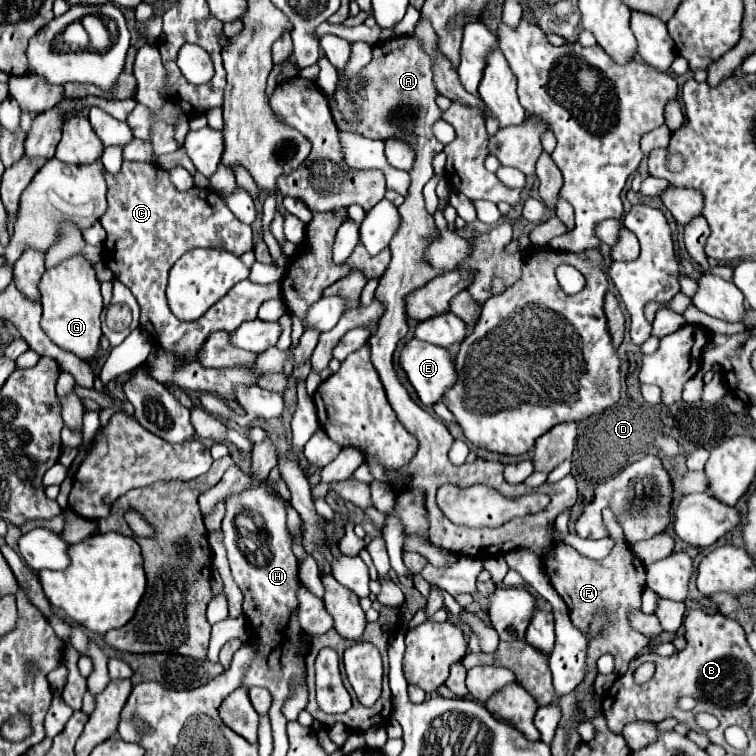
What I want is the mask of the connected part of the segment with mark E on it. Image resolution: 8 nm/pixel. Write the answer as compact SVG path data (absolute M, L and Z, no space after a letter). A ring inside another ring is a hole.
M412 338L402 350L402 368L418 392L420 402L428 408L440 402L442 394L458 380L450 352L418 338Z

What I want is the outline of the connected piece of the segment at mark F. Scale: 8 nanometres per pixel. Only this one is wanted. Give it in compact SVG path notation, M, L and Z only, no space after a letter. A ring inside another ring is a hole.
M604 510L604 522L608 526L610 536L616 540L616 546L612 548L610 556L606 556L602 562L588 560L586 556L582 556L568 544L552 546L552 550L542 560L552 586L568 604L572 624L588 638L588 674L584 676L584 682L580 682L580 686L574 690L580 698L580 710L584 714L584 722L588 722L596 716L596 706L592 706L592 702L596 702L596 696L592 696L592 692L590 692L590 688L594 684L594 676L596 676L596 660L602 654L612 654L616 660L616 674L622 676L628 670L628 662L634 656L638 656L642 648L646 648L650 644L650 638L646 634L640 634L636 628L632 628L630 620L628 620L632 610L640 610L640 604L642 604L640 596L642 596L644 584L646 584L646 570L640 564L640 560L636 560L632 550L628 548L624 536L622 536L622 528L616 522L612 510ZM600 612L606 614L608 626L604 626L604 630L600 630L598 638L590 638L588 628L590 628L594 616Z

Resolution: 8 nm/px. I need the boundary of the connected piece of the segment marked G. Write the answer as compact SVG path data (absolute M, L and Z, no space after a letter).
M72 256L70 260L60 262L56 268L46 270L38 288L42 294L40 326L46 332L46 336L58 348L72 352L86 362L92 362L98 354L98 340L102 334L100 332L102 294L100 294L100 282L94 276L92 264L82 256Z

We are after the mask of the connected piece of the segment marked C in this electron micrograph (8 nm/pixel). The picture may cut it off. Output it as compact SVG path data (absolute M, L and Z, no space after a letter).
M122 162L122 168L118 174L110 174L104 170L104 178L108 184L108 212L100 218L100 224L106 230L106 240L104 240L104 258L106 258L106 266L114 272L114 280L124 282L124 286L128 286L128 290L132 290L134 298L138 300L140 308L142 308L142 316L140 316L140 328L148 332L148 336L164 350L180 354L182 358L192 358L198 360L196 354L200 352L200 346L206 342L210 332L216 330L226 330L232 332L236 330L242 322L254 320L258 314L258 308L264 300L281 299L281 281L271 284L262 285L252 283L250 280L239 282L224 296L224 302L216 302L208 314L204 314L202 318L194 320L194 322L180 322L168 308L166 302L166 282L168 282L168 272L174 266L174 262L186 254L192 248L224 248L228 252L234 254L244 254L246 250L252 250L252 228L242 224L232 210L228 210L228 206L224 206L224 200L220 194L216 194L214 190L204 190L204 188L190 188L188 192L178 192L170 178L168 172L162 170L156 164L150 162Z

